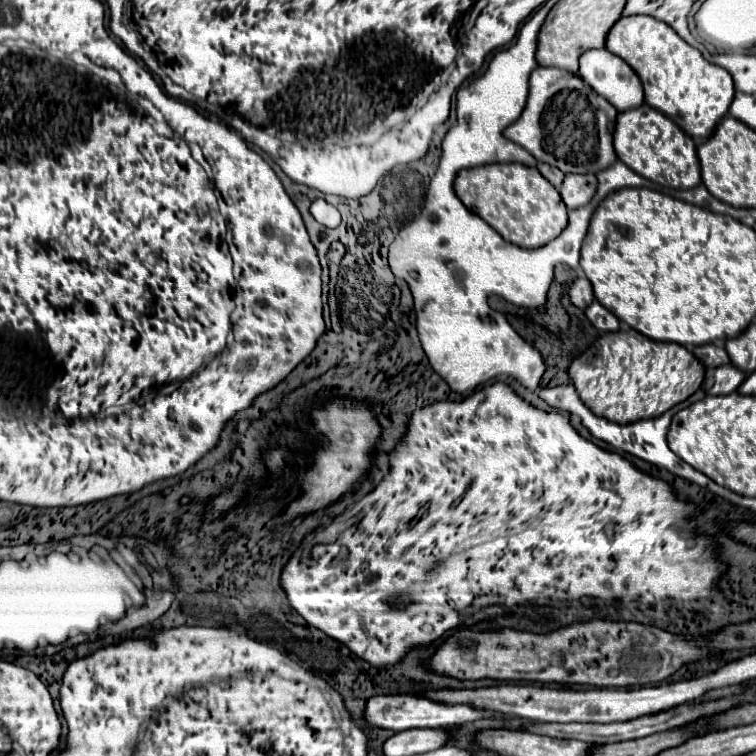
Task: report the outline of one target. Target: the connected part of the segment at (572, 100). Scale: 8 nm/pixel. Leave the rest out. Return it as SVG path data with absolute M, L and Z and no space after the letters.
M537 67L533 69L533 75L529 79L529 99L525 111L513 125L505 129L505 137L525 147L529 153L535 155L537 161L549 163L561 169L563 173L597 173L617 159L611 137L613 129L611 111L615 111L613 105L609 105L607 99L597 95L577 73L569 73L557 67Z

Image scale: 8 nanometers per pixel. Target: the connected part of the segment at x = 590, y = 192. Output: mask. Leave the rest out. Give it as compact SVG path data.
M565 175L565 181L559 193L567 209L577 209L591 201L591 197L595 195L595 189L597 189L595 175Z

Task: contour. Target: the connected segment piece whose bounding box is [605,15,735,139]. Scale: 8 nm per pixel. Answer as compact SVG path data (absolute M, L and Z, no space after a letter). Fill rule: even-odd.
M649 15L621 17L611 27L605 47L627 61L639 75L647 105L665 111L665 115L669 115L669 119L673 119L689 137L711 137L735 95L733 79L725 69L705 61L701 53L687 45L667 23Z

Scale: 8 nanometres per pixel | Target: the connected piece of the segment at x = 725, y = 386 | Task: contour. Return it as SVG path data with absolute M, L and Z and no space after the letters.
M721 365L709 369L703 381L703 389L707 395L727 395L737 391L737 387L745 381L745 373L735 365Z

